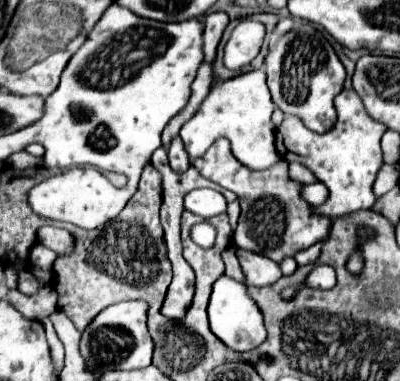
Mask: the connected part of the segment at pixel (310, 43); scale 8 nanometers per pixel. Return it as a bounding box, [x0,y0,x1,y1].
[265,24,345,134]

